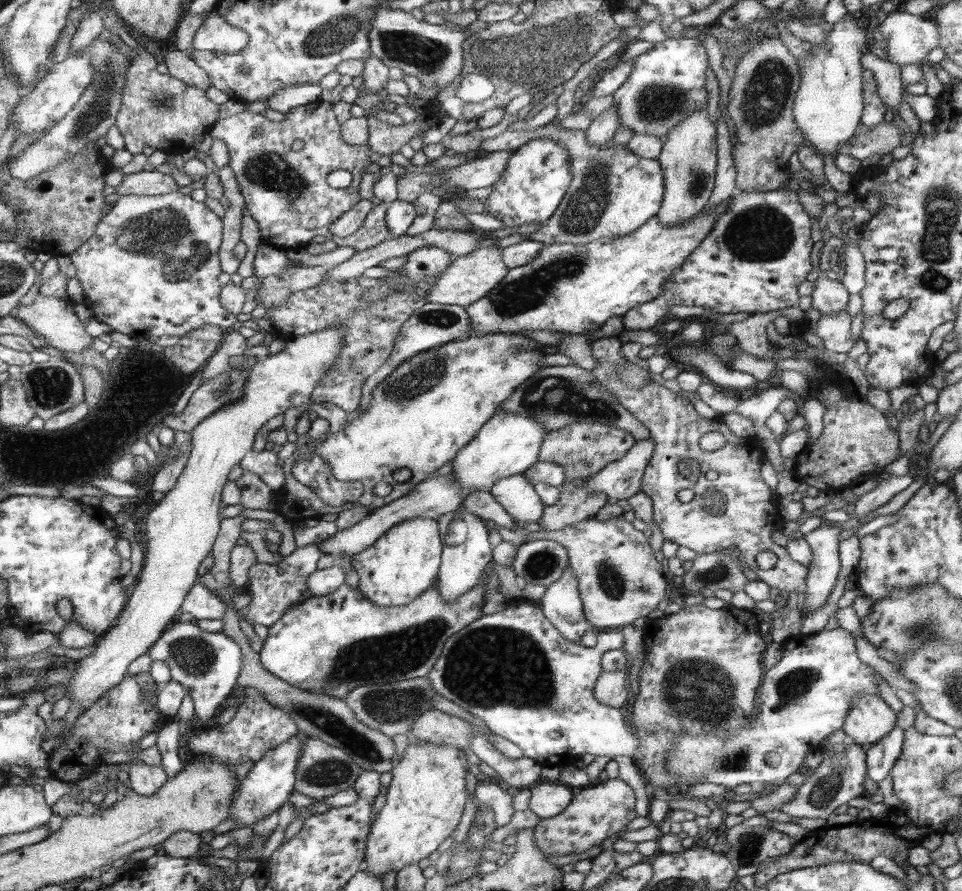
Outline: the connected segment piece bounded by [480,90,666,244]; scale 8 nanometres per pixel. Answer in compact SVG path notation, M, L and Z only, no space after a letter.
M566 90L562 96L558 96L556 102L558 107L557 115L546 125L536 127L535 130L507 130L495 138L484 139L480 151L487 153L510 151L514 152L517 148L523 147L530 140L540 140L540 138L550 138L558 144L562 144L563 150L567 153L569 170L572 176L572 182L568 191L564 195L562 202L558 205L556 212L550 216L550 220L540 229L533 233L524 234L528 240L534 240L542 243L572 243L586 244L596 239L604 237L628 235L648 222L648 219L654 218L659 214L663 204L664 188L664 169L659 164L659 160L654 158L639 158L634 152L631 152L626 145L614 145L613 141L608 141L606 145L598 147L590 145L587 140L586 131L566 129L560 127L560 120L572 115L578 110L580 102L574 97L574 90Z

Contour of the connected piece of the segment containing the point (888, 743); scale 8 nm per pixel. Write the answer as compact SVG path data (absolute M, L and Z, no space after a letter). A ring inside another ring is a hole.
M894 727L888 736L866 748L869 778L878 783L889 776L894 763L903 754L904 741L905 731Z

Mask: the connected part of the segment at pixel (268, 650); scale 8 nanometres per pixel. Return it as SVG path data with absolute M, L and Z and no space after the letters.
M492 561L482 572L474 589L458 596L454 601L444 601L436 582L423 594L402 607L378 607L364 597L360 589L342 584L333 593L324 596L308 596L286 611L280 619L269 626L260 661L266 670L296 688L316 694L343 699L348 692L360 685L384 684L418 676L427 676L443 653L443 645L450 636L456 635L482 614L486 588L500 588L500 576Z

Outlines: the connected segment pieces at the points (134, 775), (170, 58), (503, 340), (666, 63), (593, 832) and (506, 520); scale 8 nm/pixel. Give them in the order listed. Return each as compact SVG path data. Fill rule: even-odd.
M144 762L128 766L131 789L142 796L150 796L160 790L170 779L162 765L148 765Z
M174 50L174 52L168 52L161 62L168 67L169 74L172 77L178 77L180 81L184 81L187 85L195 86L204 91L212 87L206 72L186 55L186 51Z
M488 333L485 335L473 334L465 339L456 339L440 348L433 348L408 358L386 376L382 383L378 383L372 389L372 399L365 412L354 412L342 429L330 434L330 437L322 443L314 441L300 444L293 456L278 461L280 470L283 470L284 476L286 476L286 483L284 483L281 496L276 503L276 510L292 523L305 522L307 519L320 519L322 515L331 511L312 489L305 488L302 482L298 482L291 473L292 463L304 453L320 454L332 468L332 474L336 480L362 482L364 491L361 504L363 508L369 509L367 510L368 514L398 501L399 498L410 492L409 484L416 486L418 483L430 479L446 462L454 460L460 450L479 434L484 423L495 415L499 407L508 398L511 398L512 394L515 394L516 387L524 381L530 380L544 367L541 363L544 355L546 353L543 351L542 344L524 334ZM398 468L409 468L412 472L410 479L404 482L396 481L393 473ZM378 482L390 484L393 488L391 494L384 497L376 496L372 489Z
M672 35L664 42L656 43L654 48L637 57L635 70L629 80L614 92L614 104L618 107L620 130L628 127L633 134L656 135L666 140L668 132L682 119L692 115L692 111L706 108L706 50L698 39Z
M621 779L596 781L589 787L577 791L572 802L558 816L540 819L534 827L536 847L548 855L562 856L580 853L596 847L608 836L624 832L627 824L638 815L634 810L634 791Z
M488 491L469 494L462 502L459 510L474 514L483 520L490 520L496 525L512 531L519 530L522 526L522 524L514 521L508 512L503 510L503 507Z

